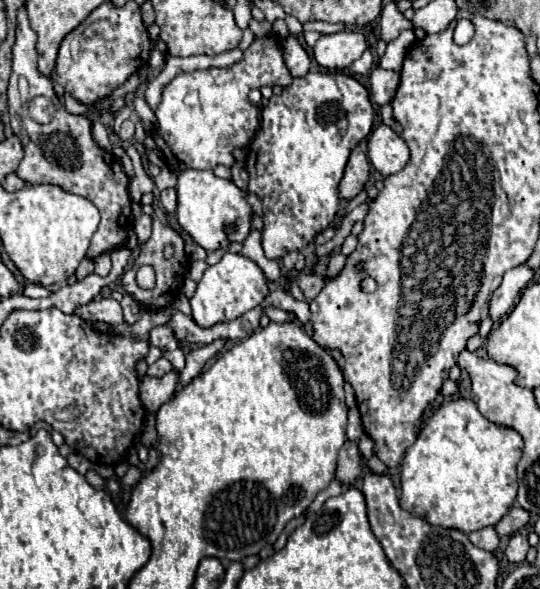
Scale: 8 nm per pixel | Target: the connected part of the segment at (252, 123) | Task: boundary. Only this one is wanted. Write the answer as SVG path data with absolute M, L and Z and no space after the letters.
M276 34L264 38L254 36L254 42L244 50L240 62L228 68L182 72L164 88L162 102L156 110L156 144L160 152L164 152L170 162L178 162L180 168L212 170L218 164L230 168L234 164L232 150L246 146L260 126L258 106L250 104L248 92L262 86L288 86L290 82L292 74L284 64L280 38Z

